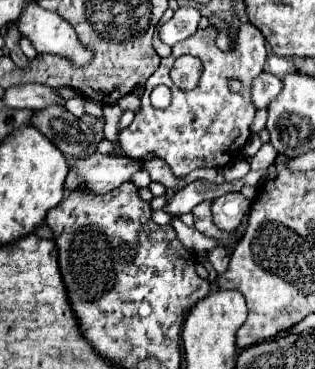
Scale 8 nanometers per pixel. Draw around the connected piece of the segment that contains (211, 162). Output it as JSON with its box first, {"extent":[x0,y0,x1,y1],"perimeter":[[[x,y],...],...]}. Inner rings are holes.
{"extent":[119,22,267,178],"perimeter":[[[245,22],[235,30],[235,40],[231,48],[219,50],[215,44],[217,34],[219,28],[215,26],[197,30],[191,38],[177,42],[171,56],[161,58],[159,68],[149,76],[145,84],[145,92],[141,96],[141,112],[137,112],[133,122],[119,134],[119,142],[129,158],[141,160],[145,156],[157,156],[169,164],[177,178],[185,178],[195,168],[225,168],[231,158],[241,152],[247,138],[251,136],[249,124],[253,122],[255,106],[251,104],[249,88],[251,80],[263,72],[263,64],[267,58],[265,38],[253,24]],[[183,54],[197,56],[203,64],[199,84],[193,90],[181,90],[169,80],[169,70],[173,62]],[[231,80],[241,82],[241,90],[237,94],[229,90]],[[159,84],[171,88],[171,104],[163,110],[153,108],[149,102],[151,90]]]}

